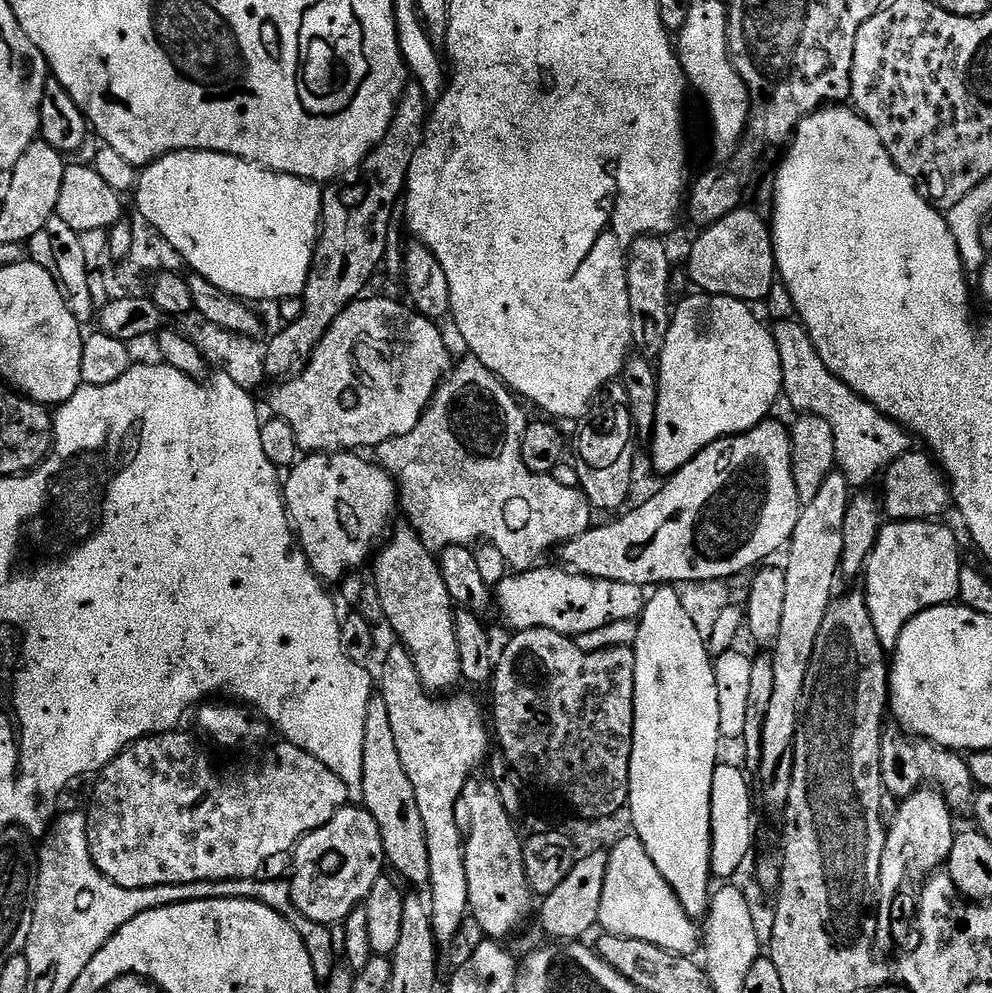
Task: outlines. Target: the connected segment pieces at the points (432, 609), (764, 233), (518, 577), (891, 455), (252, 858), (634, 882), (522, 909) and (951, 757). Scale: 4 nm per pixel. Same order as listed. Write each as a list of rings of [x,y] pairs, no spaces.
[[[405,526],[394,532],[383,541],[382,547],[374,556],[374,583],[378,598],[382,598],[387,627],[392,627],[393,634],[400,639],[397,641],[412,655],[425,692],[451,693],[455,689],[452,687],[461,683],[462,677],[456,637],[456,612],[450,590],[446,590],[439,559],[434,555],[433,549],[420,541],[416,529]]]
[[[741,206],[726,218],[699,233],[700,237],[692,244],[692,253],[688,256],[688,276],[697,284],[701,293],[710,296],[729,296],[735,300],[753,302],[764,300],[772,292],[772,283],[777,283],[776,255],[772,245],[772,230],[767,219],[764,220],[747,206]]]
[[[560,566],[542,567],[509,574],[494,585],[494,608],[496,604],[513,633],[527,628],[549,628],[563,636],[583,638],[587,632],[614,626],[623,620],[636,620],[644,610],[646,592],[639,584],[592,580]]]
[[[795,319],[792,320],[780,320],[770,328],[782,362],[783,395],[786,400],[788,396],[789,402],[797,408],[797,413],[817,416],[830,422],[834,430],[839,471],[844,473],[853,489],[863,489],[899,456],[910,451],[909,433],[895,420],[882,415],[868,400],[863,400],[853,388],[843,384],[822,362],[808,329]]]
[[[173,730],[171,732],[159,732],[157,736],[148,736],[145,740],[135,740],[133,744],[125,748],[115,756],[110,763],[95,777],[96,789],[92,792],[92,801],[86,807],[88,817],[88,850],[92,855],[92,861],[96,869],[103,874],[107,880],[112,880],[123,888],[153,888],[154,886],[166,886],[167,884],[207,884],[218,880],[230,880],[241,882],[247,876],[252,876],[267,860],[280,856],[283,852],[291,853],[296,845],[304,837],[310,835],[314,830],[321,828],[340,808],[349,803],[348,791],[334,774],[318,758],[311,756],[306,750],[287,742],[279,742],[261,760],[248,764],[237,776],[228,776],[220,780],[212,760],[184,733],[184,730]]]
[[[627,834],[616,844],[616,849],[611,849],[608,852],[608,869],[606,870],[606,886],[602,886],[602,906],[600,907],[600,922],[599,927],[603,929],[609,936],[625,936],[626,938],[638,938],[639,940],[649,940],[652,944],[658,944],[662,948],[669,950],[679,949],[681,953],[688,954],[693,950],[691,948],[699,949],[702,944],[701,933],[696,930],[693,917],[686,914],[686,910],[680,905],[680,900],[676,897],[675,892],[672,891],[672,887],[662,878],[662,874],[658,874],[658,870],[654,866],[654,862],[650,862],[650,854],[646,854],[646,846],[642,846],[642,842],[634,834]]]
[[[485,782],[480,784],[476,788],[476,793],[472,796],[472,801],[468,804],[468,824],[466,820],[466,839],[464,841],[464,865],[466,866],[466,882],[468,883],[468,911],[471,919],[476,919],[478,927],[484,931],[483,935],[488,938],[504,938],[500,936],[508,936],[511,932],[516,932],[524,923],[528,920],[528,915],[533,915],[534,904],[532,908],[532,900],[534,901],[534,893],[530,885],[528,885],[528,879],[526,878],[526,872],[524,870],[524,840],[522,836],[516,833],[517,821],[506,810],[506,806],[502,806],[502,798],[498,794],[495,784],[491,782]]]
[[[885,731],[880,742],[880,773],[884,783],[884,791],[897,798],[912,796],[921,791],[925,786],[931,786],[935,791],[943,796],[949,808],[959,810],[973,803],[974,785],[972,775],[968,769],[967,759],[959,751],[941,748],[940,745],[932,743],[931,740],[921,740],[905,734],[903,731],[896,732]]]

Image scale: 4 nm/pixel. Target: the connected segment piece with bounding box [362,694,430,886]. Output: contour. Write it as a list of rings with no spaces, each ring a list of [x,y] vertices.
[[[379,694],[373,695],[366,710],[366,738],[362,750],[362,794],[363,807],[367,808],[374,822],[378,822],[384,858],[391,871],[401,881],[409,880],[412,884],[427,885],[430,858],[426,846],[426,830],[422,814],[418,810],[418,798],[414,798],[414,786],[410,786],[410,778],[402,766],[402,758],[398,758],[394,730],[390,727],[390,712],[386,710],[384,697]]]

